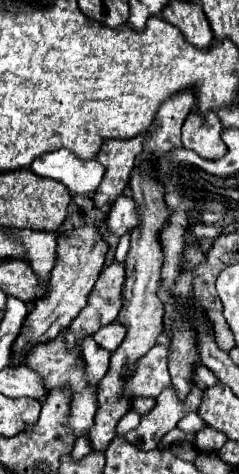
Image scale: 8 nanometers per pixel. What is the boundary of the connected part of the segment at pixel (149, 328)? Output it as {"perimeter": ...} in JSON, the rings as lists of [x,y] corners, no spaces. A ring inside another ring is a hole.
{"perimeter":[[[138,164],[130,178],[132,198],[138,206],[140,224],[130,232],[130,252],[126,256],[126,282],[122,288],[122,310],[118,314],[128,334],[124,342],[118,346],[118,350],[112,352],[110,370],[100,380],[100,396],[104,396],[104,408],[98,408],[94,428],[88,430],[88,438],[94,450],[106,450],[110,440],[116,436],[114,430],[118,420],[130,410],[130,404],[126,400],[120,400],[120,384],[124,384],[124,376],[132,372],[132,364],[136,364],[136,360],[144,356],[156,344],[156,338],[162,332],[164,304],[156,296],[160,288],[160,268],[162,268],[162,248],[158,244],[158,232],[168,222],[170,212],[168,212],[168,206],[164,204],[164,188],[160,188],[160,184],[156,184],[142,170],[144,170],[144,164]]]}

